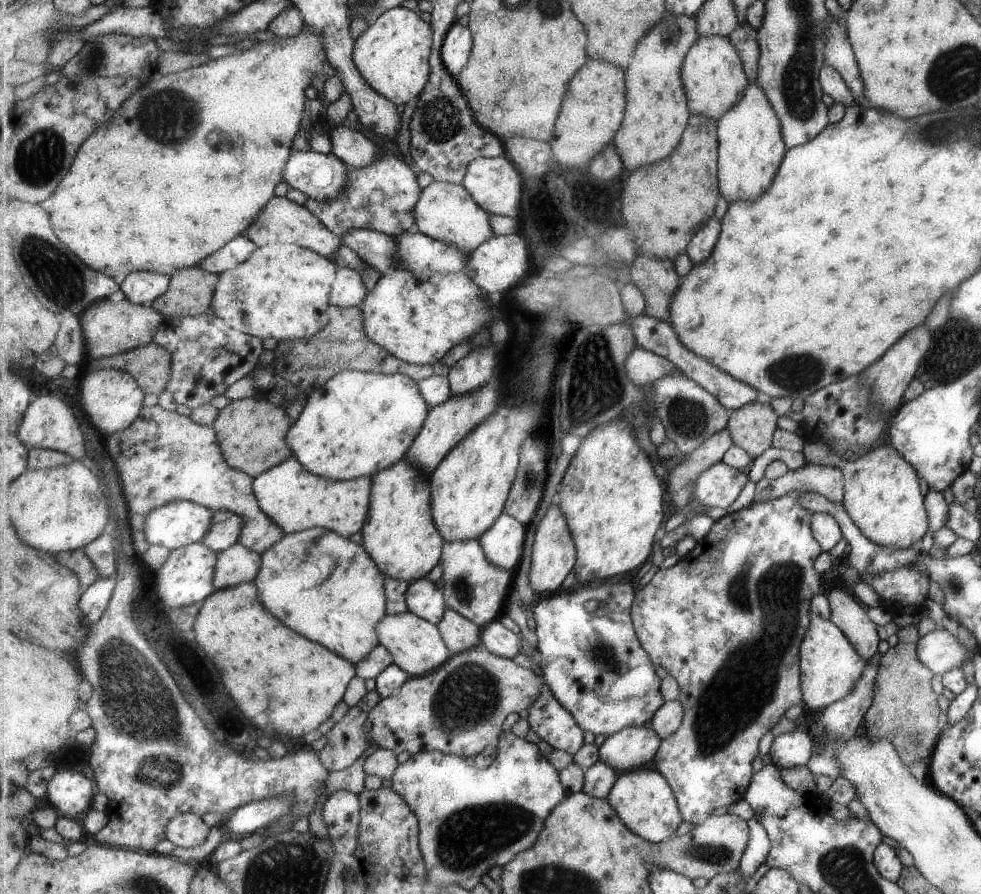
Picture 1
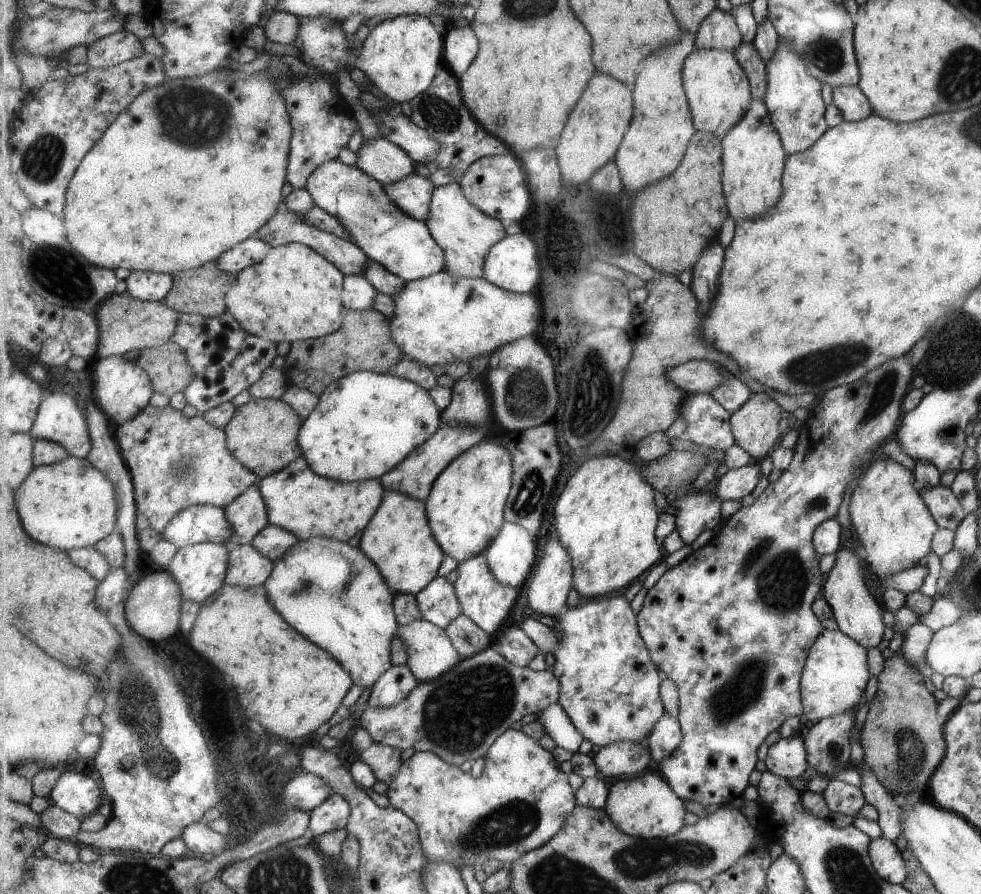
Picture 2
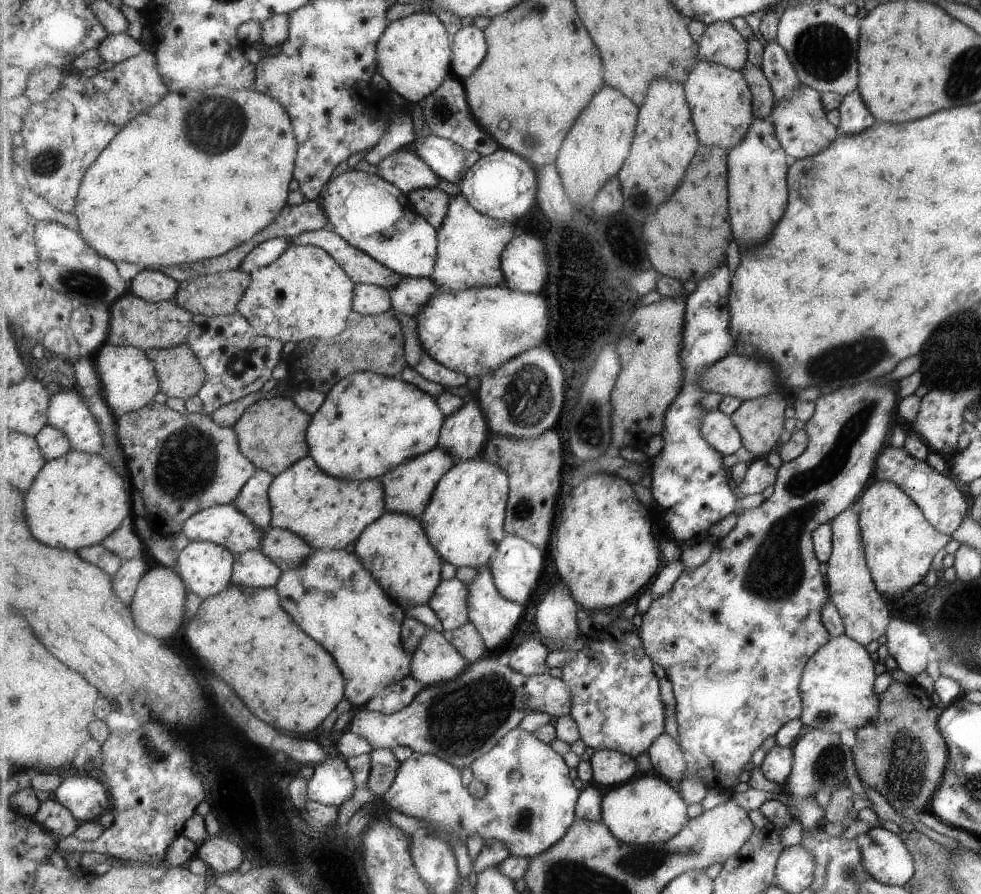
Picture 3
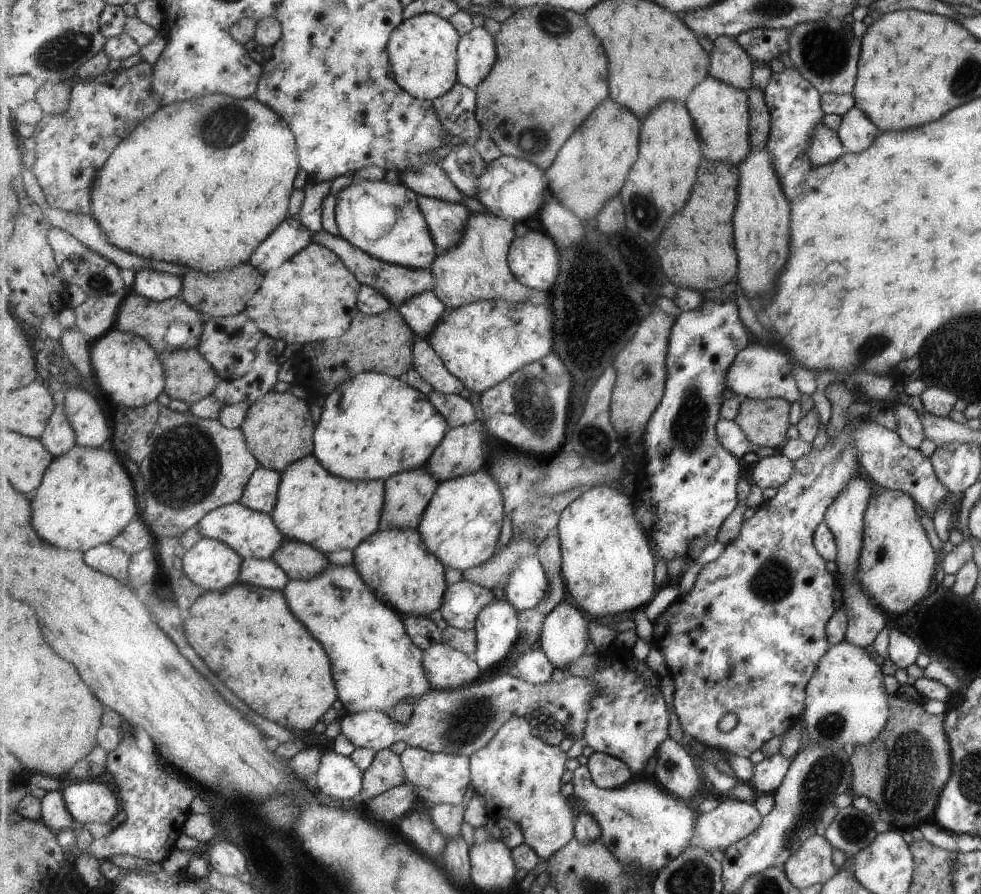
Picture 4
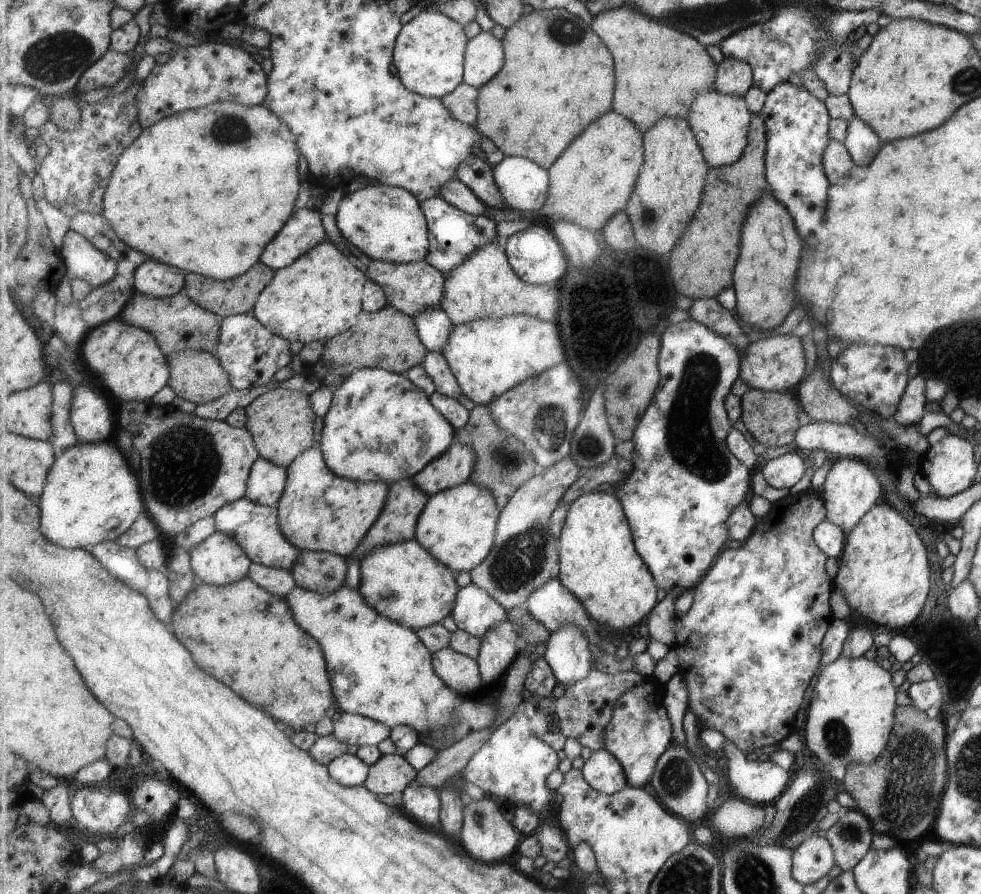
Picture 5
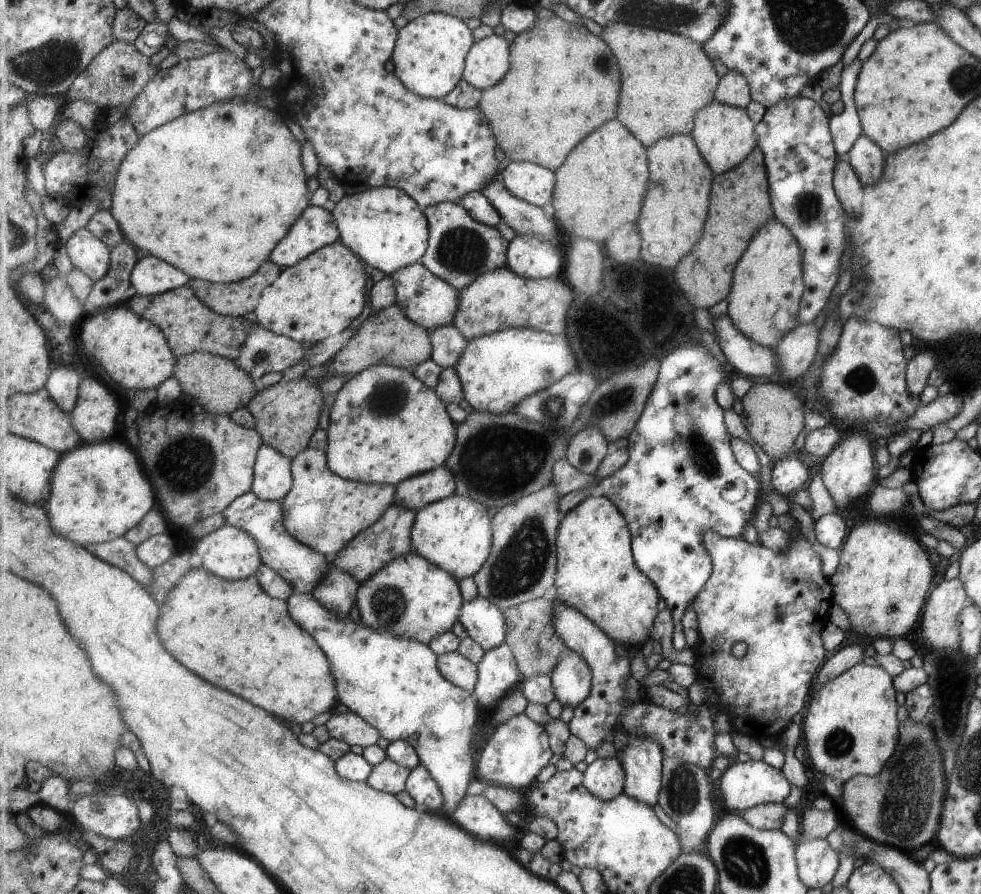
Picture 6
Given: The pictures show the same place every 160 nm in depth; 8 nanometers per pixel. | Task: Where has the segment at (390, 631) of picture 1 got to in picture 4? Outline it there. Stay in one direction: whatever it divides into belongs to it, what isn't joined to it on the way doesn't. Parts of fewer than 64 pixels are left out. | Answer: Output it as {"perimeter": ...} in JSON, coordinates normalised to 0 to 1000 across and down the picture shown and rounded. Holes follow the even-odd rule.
{"perimeter":[[[454,718],[438,723],[432,734],[435,756],[445,771],[474,768],[493,754],[483,734],[464,727]]]}

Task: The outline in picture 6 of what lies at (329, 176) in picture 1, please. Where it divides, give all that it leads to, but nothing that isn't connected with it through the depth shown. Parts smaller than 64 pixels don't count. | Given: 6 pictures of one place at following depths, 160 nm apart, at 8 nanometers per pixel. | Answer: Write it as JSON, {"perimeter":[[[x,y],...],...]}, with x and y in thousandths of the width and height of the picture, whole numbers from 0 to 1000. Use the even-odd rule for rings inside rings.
{"perimeter":[[[375,209],[371,215],[351,219],[338,235],[347,260],[347,271],[366,286],[375,298],[399,308],[409,300],[428,294],[438,273],[438,247],[434,237],[415,215],[403,209]]]}

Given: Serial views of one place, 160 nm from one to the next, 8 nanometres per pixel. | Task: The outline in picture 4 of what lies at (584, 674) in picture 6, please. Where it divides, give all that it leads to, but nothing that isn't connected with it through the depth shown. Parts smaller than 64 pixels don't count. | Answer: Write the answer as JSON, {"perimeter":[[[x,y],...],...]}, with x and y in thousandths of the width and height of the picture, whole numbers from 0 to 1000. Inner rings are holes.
{"perimeter":[[[571,673],[556,692],[549,723],[558,730],[566,747],[577,755],[580,743],[598,727],[600,695],[580,673]]]}

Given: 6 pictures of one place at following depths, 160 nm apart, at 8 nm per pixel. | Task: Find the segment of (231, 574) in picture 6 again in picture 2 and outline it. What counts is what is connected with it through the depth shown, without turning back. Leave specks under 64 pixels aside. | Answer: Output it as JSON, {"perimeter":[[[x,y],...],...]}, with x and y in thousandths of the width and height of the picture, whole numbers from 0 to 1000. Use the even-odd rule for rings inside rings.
{"perimeter":[[[199,607],[181,615],[180,622],[172,630],[172,639],[185,657],[188,671],[196,671],[208,676],[218,668],[230,651],[234,639],[235,613],[225,607]]]}

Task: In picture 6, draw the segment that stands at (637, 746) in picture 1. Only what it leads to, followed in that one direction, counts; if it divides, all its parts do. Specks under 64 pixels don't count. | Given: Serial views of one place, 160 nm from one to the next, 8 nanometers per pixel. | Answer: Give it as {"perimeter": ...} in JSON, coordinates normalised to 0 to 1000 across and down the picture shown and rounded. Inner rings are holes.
{"perimeter":[[[610,847],[595,862],[595,875],[613,895],[626,895],[636,888],[638,864],[629,848]]]}

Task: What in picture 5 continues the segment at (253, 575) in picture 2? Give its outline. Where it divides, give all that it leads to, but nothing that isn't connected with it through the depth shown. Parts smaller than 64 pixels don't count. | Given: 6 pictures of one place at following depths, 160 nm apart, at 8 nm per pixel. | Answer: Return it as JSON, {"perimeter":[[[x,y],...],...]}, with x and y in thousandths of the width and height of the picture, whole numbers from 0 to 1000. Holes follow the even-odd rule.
{"perimeter":[[[257,630],[253,643],[264,655],[284,664],[284,667],[293,668],[293,664],[304,655],[301,650],[300,642],[295,638],[286,635],[277,635],[265,630]]]}

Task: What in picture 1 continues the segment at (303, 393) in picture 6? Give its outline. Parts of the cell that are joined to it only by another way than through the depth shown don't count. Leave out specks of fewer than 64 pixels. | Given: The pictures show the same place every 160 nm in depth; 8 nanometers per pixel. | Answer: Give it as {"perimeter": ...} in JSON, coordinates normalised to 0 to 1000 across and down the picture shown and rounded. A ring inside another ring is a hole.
{"perimeter":[[[260,444],[235,449],[224,459],[217,477],[222,483],[231,517],[259,535],[300,510],[300,503],[293,492],[299,477],[297,468],[291,455],[281,453],[278,449]]]}

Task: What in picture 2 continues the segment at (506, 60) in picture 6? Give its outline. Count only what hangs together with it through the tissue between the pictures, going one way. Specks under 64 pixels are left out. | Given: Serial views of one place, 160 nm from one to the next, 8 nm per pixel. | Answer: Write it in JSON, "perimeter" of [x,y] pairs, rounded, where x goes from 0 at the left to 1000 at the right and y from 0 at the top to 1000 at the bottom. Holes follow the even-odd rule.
{"perimeter":[[[478,27],[472,31],[461,30],[454,40],[454,47],[454,73],[469,89],[488,60],[488,43]]]}

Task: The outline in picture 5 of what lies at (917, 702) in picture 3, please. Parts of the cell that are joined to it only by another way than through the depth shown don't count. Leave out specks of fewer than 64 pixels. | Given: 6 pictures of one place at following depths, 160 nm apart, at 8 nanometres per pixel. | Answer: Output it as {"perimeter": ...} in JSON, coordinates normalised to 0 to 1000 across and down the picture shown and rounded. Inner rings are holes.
{"perimeter":[[[916,790],[911,795],[911,814],[908,814],[904,828],[904,841],[896,841],[896,846],[888,855],[865,852],[861,858],[859,883],[875,905],[888,917],[890,930],[894,934],[903,934],[924,949],[933,944],[939,937],[949,919],[953,917],[953,906],[959,895],[959,886],[965,872],[965,855],[963,855],[963,814],[959,802],[945,803],[945,796],[936,794],[933,790]]]}

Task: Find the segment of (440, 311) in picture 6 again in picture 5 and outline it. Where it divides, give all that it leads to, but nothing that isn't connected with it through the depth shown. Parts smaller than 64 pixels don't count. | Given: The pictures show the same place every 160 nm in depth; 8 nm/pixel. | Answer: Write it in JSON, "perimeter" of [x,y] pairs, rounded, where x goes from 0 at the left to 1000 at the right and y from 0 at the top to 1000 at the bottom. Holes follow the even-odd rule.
{"perimeter":[[[378,290],[374,298],[368,299],[376,313],[386,318],[386,320],[390,320],[396,340],[405,345],[408,349],[413,349],[415,352],[423,355],[427,353],[429,349],[439,347],[439,345],[451,345],[450,340],[452,340],[452,333],[454,333],[456,310],[434,292],[399,294]]]}

